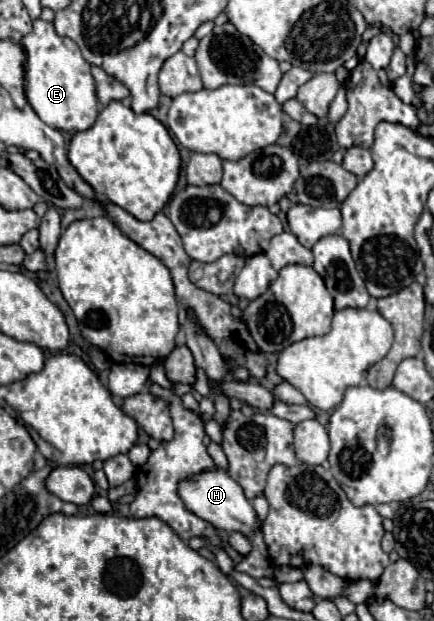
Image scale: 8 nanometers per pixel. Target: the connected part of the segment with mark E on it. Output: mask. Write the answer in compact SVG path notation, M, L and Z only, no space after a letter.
M39 18L33 22L33 30L21 40L21 46L27 52L25 94L37 116L57 130L81 132L91 128L101 106L95 96L91 64L81 56L77 44L71 38L57 36L53 24Z

